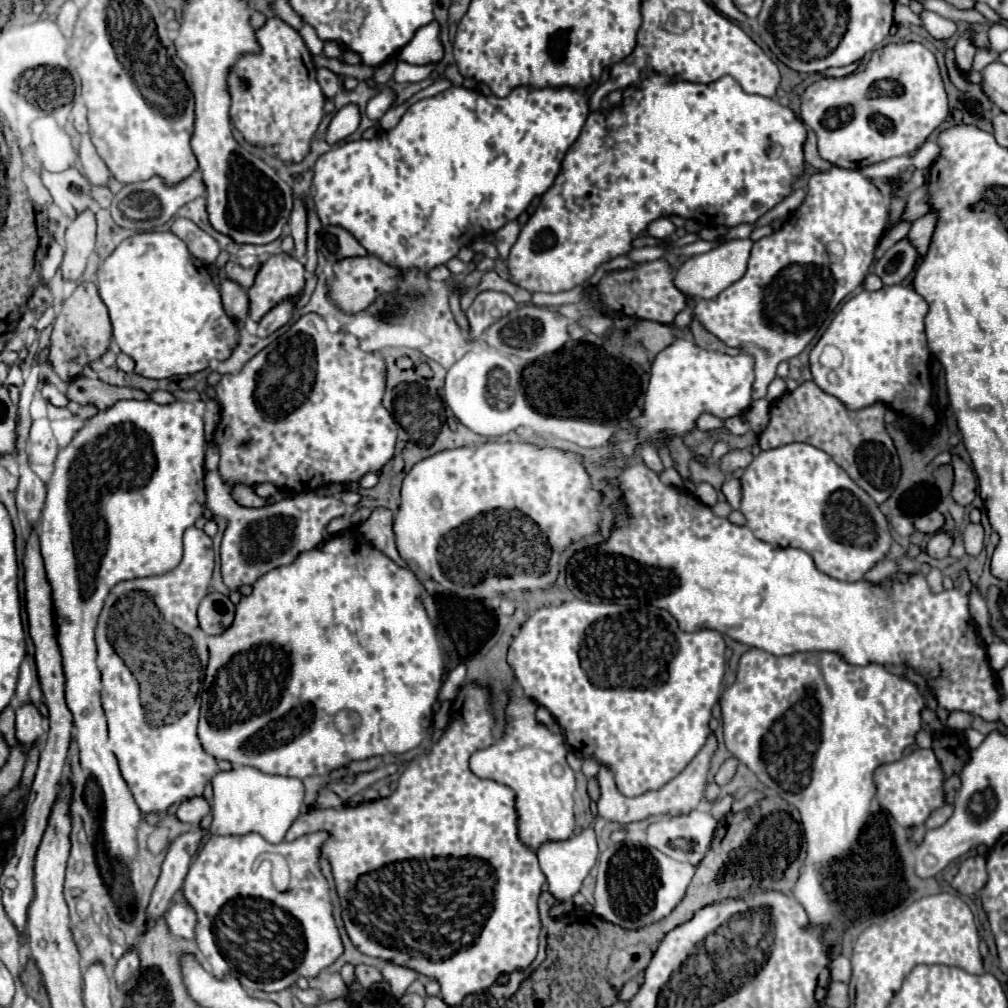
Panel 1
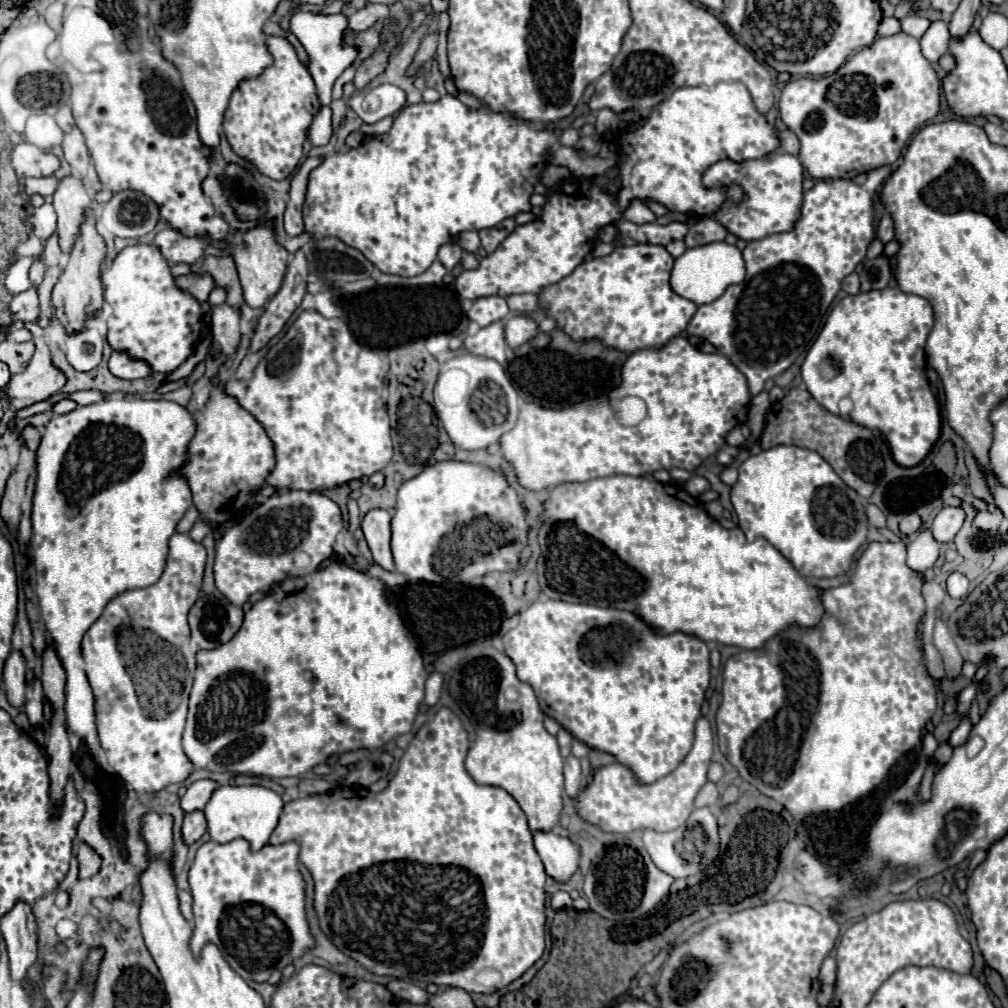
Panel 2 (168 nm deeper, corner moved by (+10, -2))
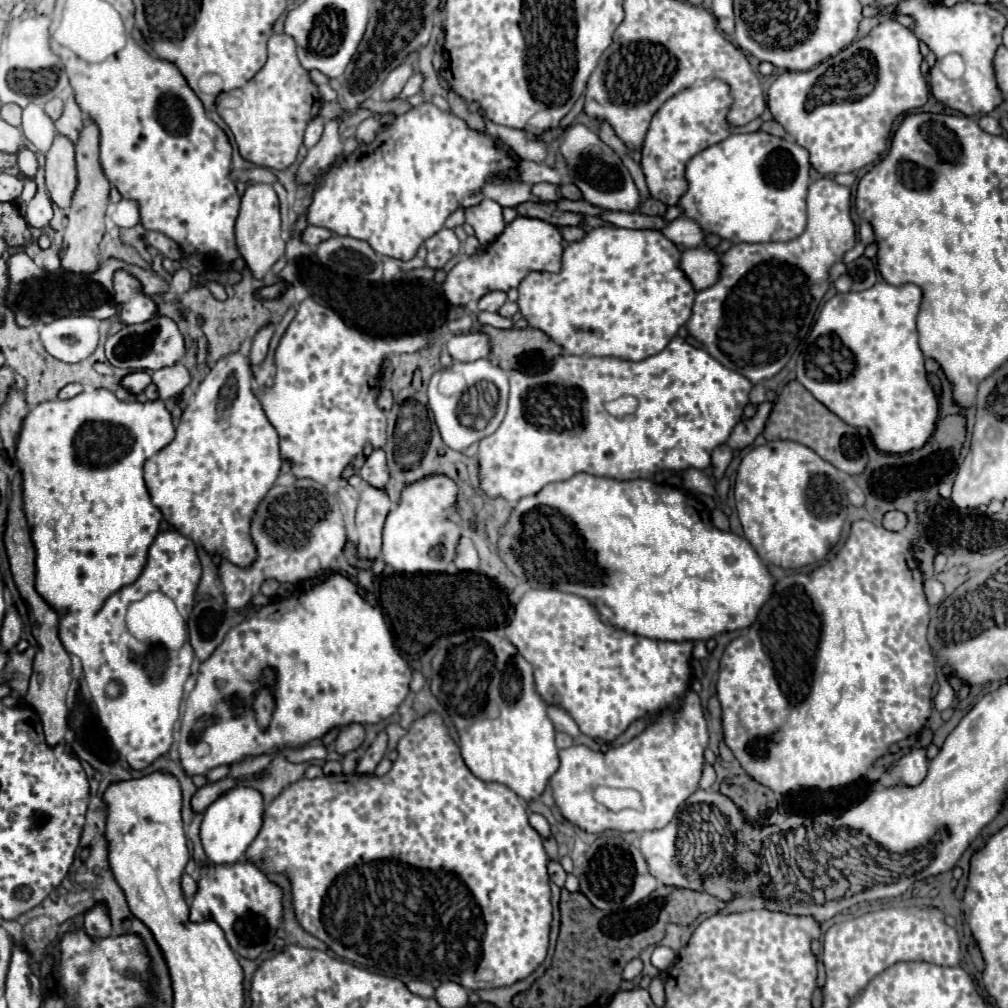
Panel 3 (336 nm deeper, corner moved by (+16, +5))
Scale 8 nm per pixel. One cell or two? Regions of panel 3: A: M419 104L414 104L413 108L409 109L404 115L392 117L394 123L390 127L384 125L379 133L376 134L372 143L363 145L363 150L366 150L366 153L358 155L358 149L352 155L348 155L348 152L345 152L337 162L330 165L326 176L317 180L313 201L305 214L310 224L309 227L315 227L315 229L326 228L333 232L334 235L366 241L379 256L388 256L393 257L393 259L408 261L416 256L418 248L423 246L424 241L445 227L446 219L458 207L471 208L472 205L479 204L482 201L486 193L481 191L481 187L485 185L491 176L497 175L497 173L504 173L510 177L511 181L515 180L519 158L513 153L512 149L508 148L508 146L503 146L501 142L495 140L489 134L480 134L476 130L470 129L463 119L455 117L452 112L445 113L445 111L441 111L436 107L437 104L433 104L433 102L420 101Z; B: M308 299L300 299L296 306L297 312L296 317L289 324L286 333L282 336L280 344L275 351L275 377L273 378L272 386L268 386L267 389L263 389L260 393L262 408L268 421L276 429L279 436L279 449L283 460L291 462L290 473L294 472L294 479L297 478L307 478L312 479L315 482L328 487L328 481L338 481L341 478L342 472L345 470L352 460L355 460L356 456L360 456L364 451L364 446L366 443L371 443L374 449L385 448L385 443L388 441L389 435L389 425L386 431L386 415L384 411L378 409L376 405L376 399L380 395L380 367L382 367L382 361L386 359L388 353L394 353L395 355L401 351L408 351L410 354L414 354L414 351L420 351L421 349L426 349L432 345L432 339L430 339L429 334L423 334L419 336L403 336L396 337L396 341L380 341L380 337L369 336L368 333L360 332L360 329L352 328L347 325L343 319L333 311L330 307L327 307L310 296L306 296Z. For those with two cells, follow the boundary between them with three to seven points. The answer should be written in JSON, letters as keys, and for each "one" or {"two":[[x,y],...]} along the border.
{"A":"one","B":"one"}

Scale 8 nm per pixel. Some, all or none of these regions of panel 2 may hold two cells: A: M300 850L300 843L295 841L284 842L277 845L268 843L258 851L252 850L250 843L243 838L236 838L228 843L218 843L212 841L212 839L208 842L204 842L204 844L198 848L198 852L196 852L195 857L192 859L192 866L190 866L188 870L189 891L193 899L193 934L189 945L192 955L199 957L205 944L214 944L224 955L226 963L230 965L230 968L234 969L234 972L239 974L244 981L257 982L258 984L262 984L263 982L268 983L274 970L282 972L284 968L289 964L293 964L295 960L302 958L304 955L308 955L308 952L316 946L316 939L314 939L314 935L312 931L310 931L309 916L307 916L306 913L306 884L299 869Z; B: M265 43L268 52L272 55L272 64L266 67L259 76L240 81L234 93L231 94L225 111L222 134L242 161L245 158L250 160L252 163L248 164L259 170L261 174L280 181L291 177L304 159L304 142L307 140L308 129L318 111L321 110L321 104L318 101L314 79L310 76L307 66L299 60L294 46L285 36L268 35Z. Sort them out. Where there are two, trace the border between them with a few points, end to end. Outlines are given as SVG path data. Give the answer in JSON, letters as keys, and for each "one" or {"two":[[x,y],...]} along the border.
{"A":"one","B":"one"}

